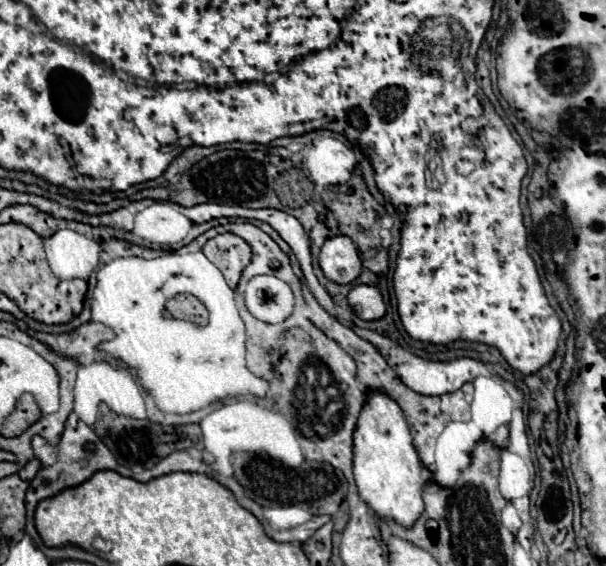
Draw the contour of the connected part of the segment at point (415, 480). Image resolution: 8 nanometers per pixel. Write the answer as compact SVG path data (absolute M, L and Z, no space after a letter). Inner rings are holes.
M370 390L366 396L366 402L362 406L362 412L356 422L354 430L354 480L358 486L360 498L382 518L392 518L402 526L412 526L418 516L424 510L422 502L422 472L420 472L420 458L412 446L412 434L408 428L408 422L404 418L404 412L400 406L384 392Z

